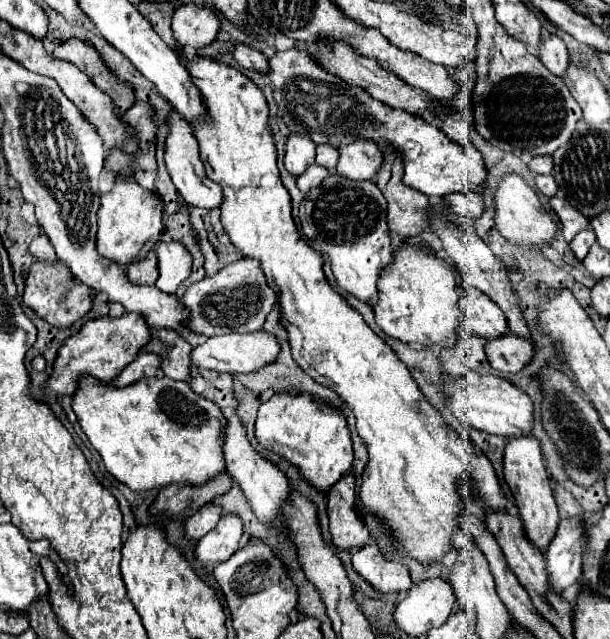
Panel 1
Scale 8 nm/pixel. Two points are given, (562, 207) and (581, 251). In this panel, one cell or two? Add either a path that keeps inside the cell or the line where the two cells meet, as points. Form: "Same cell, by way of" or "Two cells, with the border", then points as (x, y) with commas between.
Two cells, with the border (569, 244), (573, 240), (573, 237), (577, 235), (577, 233), (580, 233), (583, 229), (586, 229), (588, 226), (590, 226)

